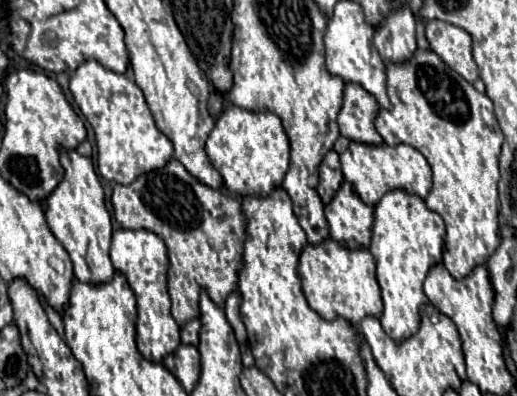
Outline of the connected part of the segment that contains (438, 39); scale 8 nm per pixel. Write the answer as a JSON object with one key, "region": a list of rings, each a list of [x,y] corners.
{"region":[[[428,21],[426,23],[426,37],[432,51],[458,75],[466,81],[474,83],[478,79],[478,67],[472,57],[472,37],[446,21]]]}

